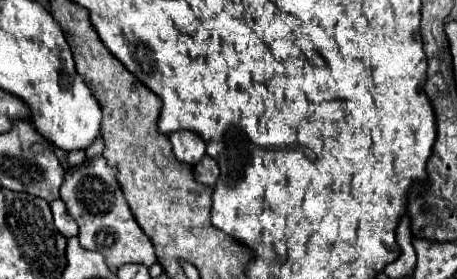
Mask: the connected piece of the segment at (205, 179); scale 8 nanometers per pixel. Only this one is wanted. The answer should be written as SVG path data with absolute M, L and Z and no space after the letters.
M203 156L203 160L201 160L199 164L195 164L195 178L197 178L201 184L215 186L215 182L217 182L217 178L219 178L217 160L215 160L215 158L209 158L209 156Z

